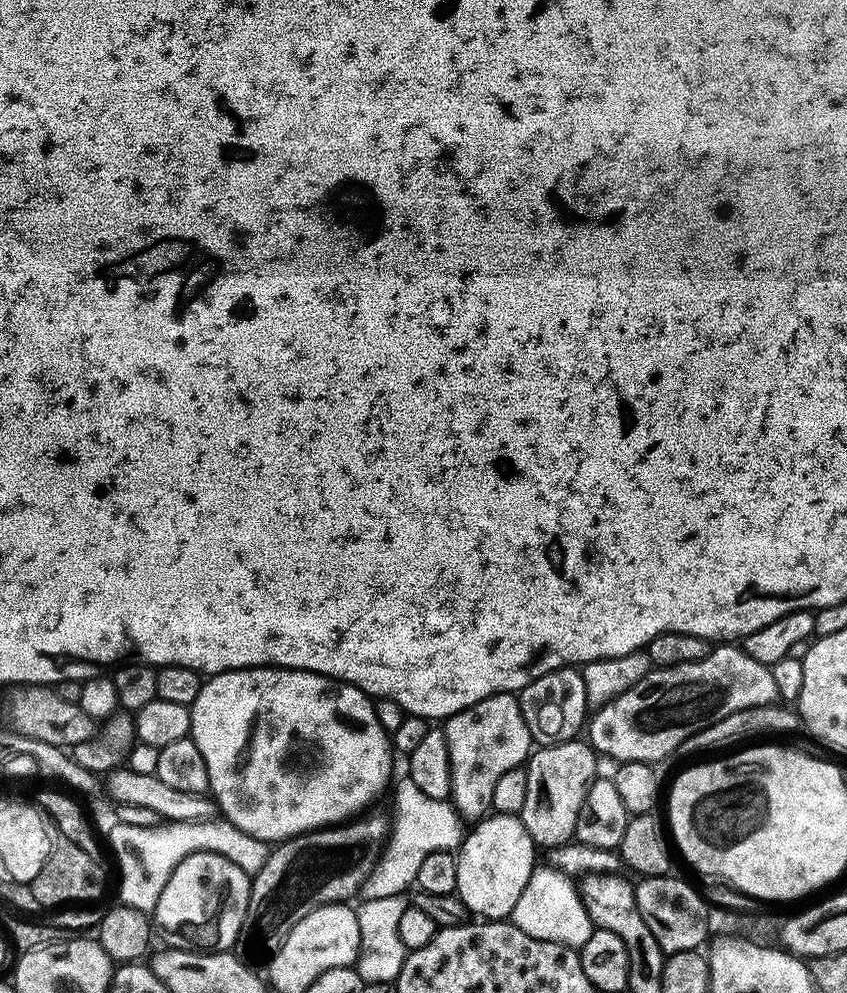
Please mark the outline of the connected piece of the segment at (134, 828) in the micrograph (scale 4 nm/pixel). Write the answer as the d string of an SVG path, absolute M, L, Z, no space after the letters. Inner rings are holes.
M207 818L205 820L181 820L179 822L159 822L154 825L112 824L112 848L116 851L116 860L120 863L120 897L119 903L129 904L132 908L145 910L155 909L158 898L170 878L170 874L191 852L219 852L241 868L243 872L255 874L266 866L270 851L269 841L259 840L234 826L223 818Z

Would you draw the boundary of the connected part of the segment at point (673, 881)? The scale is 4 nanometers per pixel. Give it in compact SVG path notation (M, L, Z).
M675 874L646 876L639 883L635 885L636 909L642 914L642 922L650 926L650 934L658 938L658 946L665 954L699 949L700 943L709 939L709 905L699 891L696 893L686 881L679 880Z

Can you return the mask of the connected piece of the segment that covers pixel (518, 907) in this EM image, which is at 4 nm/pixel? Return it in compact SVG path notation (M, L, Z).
M551 866L533 869L525 890L522 890L518 902L515 903L510 920L523 933L540 941L553 941L575 948L585 944L594 927L573 879Z

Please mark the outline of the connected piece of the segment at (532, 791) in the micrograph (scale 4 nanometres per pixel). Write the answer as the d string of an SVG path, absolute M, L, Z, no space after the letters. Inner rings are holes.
M580 738L540 746L529 755L526 761L526 802L522 802L522 810L518 815L533 844L541 849L555 850L575 837L582 802L592 781L598 776L596 759L598 756L591 743Z

